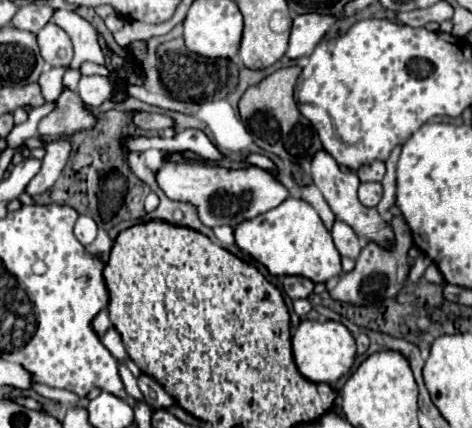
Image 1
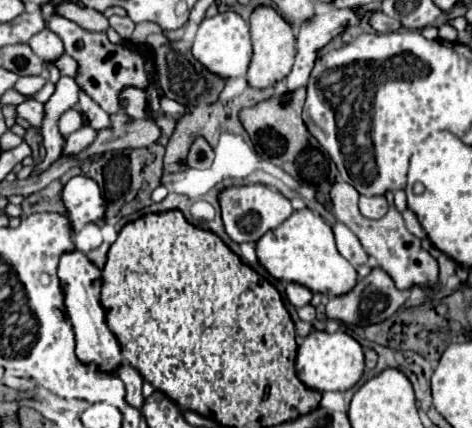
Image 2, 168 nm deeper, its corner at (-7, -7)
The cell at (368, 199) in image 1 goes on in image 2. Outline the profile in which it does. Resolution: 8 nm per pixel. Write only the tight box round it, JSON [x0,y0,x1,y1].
[359,196,387,218]

